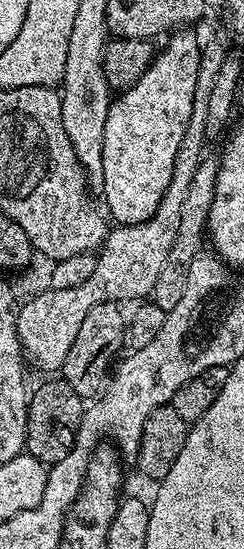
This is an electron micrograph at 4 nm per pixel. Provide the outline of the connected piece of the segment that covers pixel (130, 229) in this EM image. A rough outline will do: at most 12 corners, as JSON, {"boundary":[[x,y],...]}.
{"boundary":[[202,50],[173,179],[145,223],[112,228],[93,275],[22,302],[19,343],[62,370],[97,303],[150,298],[209,145],[225,50]]}

